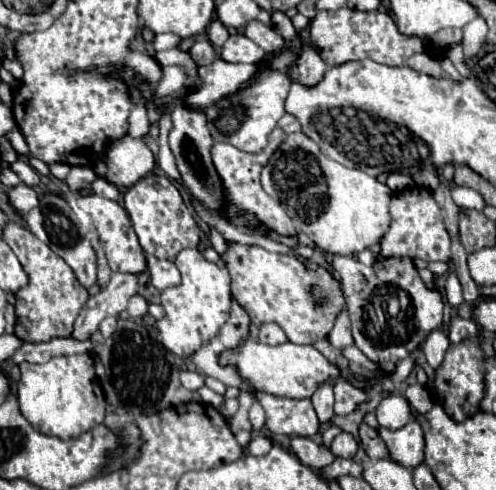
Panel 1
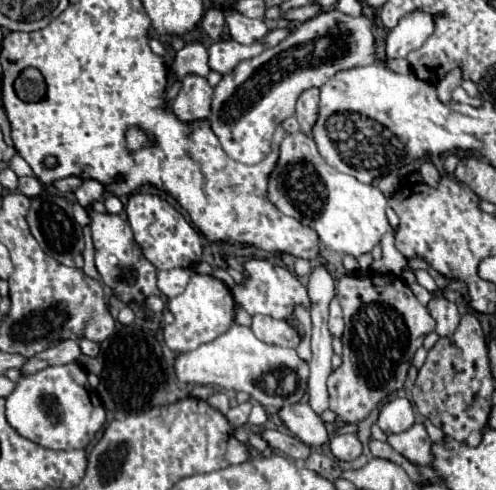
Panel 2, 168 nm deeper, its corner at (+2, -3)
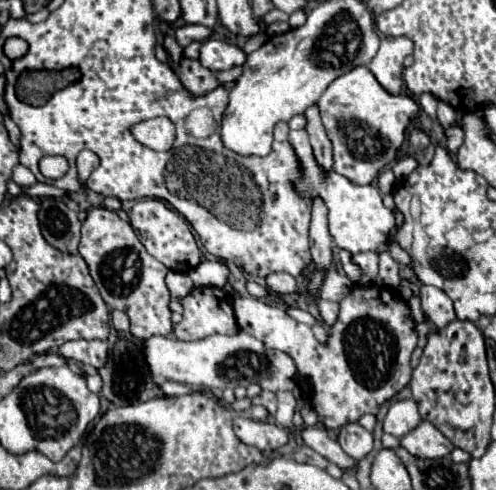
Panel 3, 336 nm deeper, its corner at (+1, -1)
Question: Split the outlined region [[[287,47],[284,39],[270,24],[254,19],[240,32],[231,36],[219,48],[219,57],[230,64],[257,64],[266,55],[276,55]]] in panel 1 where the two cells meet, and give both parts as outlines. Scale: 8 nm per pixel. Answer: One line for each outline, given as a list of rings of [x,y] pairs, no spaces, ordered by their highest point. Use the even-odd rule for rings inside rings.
[[[254,19],[248,22],[247,26],[241,31],[246,38],[260,46],[266,55],[276,55],[285,50],[287,45],[270,24]]]
[[[232,31],[231,36],[219,48],[219,57],[230,64],[257,64],[266,57],[266,52],[243,32]]]

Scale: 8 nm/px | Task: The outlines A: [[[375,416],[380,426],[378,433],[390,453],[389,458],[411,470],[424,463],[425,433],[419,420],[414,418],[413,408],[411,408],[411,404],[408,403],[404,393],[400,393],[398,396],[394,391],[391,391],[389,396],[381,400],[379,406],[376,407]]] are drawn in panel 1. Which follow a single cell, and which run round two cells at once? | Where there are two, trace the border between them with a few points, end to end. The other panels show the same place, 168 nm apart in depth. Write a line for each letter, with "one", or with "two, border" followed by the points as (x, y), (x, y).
A: two, border (414, 418), (397, 429), (380, 427)

